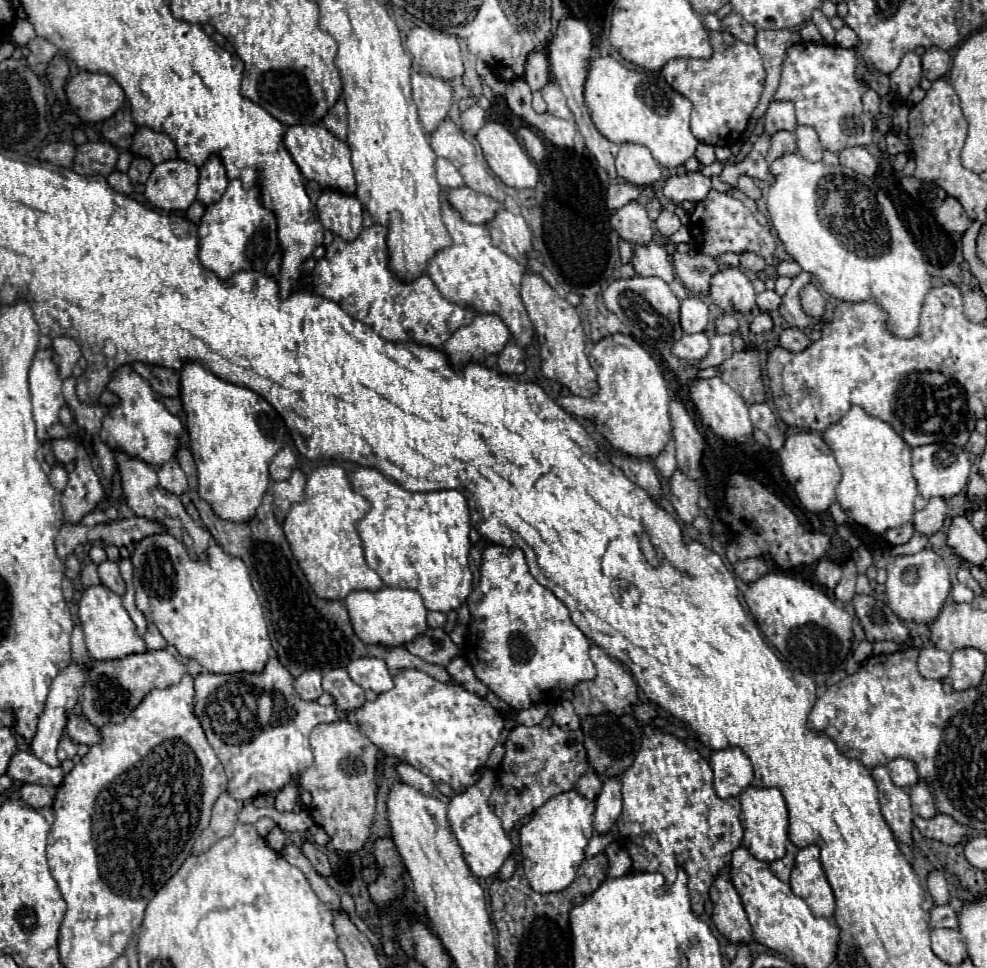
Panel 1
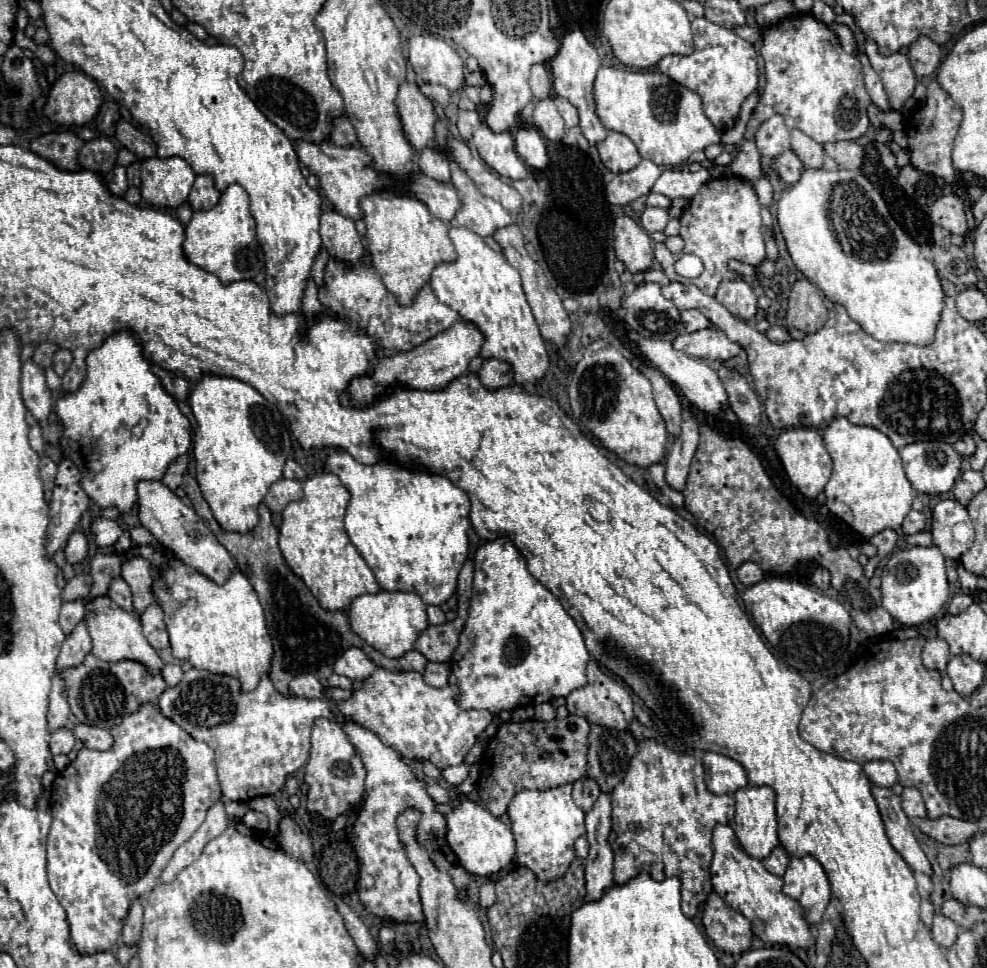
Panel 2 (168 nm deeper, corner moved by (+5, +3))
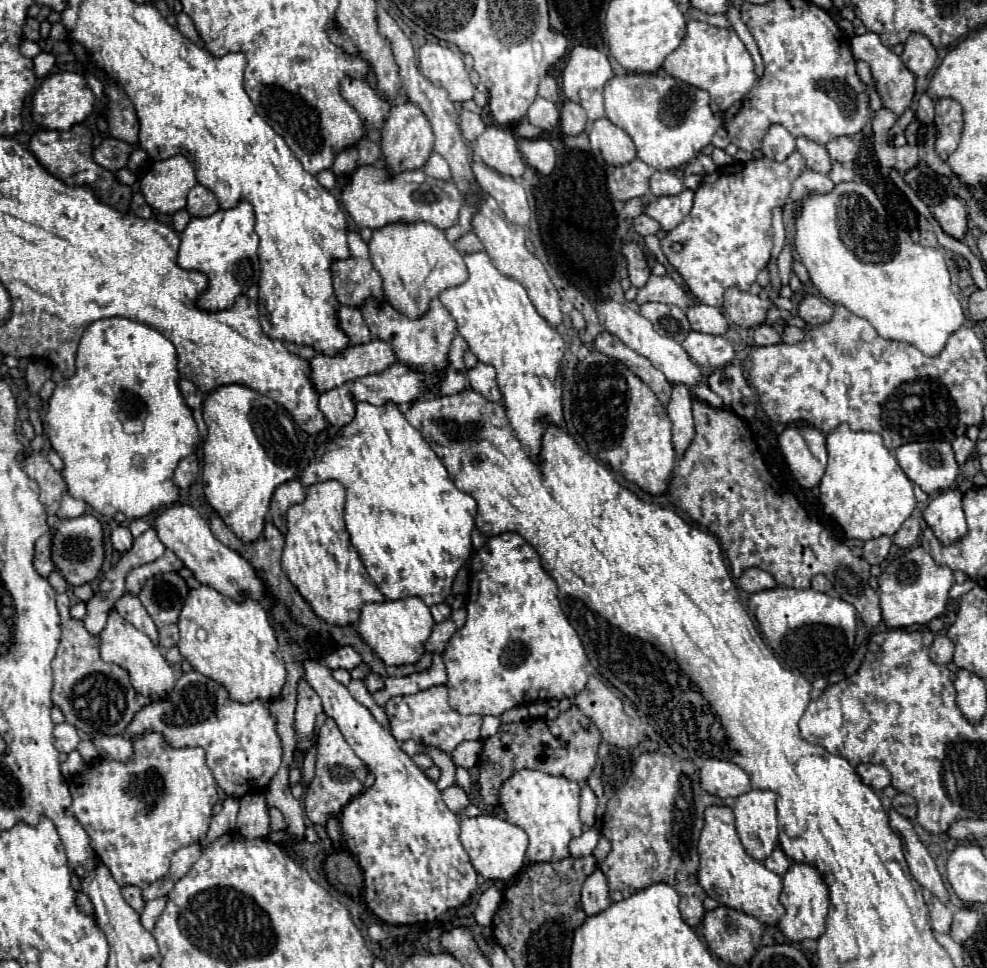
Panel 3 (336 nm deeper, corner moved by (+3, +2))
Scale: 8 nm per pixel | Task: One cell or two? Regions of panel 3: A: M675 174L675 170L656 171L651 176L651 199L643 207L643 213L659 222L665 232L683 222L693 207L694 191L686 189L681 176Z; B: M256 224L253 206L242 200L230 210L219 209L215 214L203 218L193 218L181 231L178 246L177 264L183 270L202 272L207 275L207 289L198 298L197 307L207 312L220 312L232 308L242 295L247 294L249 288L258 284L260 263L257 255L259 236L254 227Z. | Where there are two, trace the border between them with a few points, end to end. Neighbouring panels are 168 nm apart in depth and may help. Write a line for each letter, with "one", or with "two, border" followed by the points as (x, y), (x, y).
A: two, border (686, 189), (675, 195), (661, 195), (651, 198)
B: one

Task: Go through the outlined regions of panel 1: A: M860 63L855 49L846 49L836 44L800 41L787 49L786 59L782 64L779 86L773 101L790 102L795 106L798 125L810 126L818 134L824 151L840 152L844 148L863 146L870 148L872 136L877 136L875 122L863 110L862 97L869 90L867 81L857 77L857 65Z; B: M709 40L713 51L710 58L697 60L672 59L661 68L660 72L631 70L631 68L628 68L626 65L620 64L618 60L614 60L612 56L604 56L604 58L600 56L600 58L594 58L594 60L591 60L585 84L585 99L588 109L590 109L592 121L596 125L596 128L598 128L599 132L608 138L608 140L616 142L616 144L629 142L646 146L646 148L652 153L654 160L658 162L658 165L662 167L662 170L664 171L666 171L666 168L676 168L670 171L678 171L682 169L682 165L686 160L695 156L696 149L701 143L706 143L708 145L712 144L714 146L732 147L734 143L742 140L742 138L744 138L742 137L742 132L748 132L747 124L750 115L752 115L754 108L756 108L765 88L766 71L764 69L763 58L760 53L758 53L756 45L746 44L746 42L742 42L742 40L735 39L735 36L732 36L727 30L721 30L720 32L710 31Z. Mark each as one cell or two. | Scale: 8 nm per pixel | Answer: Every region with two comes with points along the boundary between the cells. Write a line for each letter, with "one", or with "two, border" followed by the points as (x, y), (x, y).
A: one
B: two, border (660, 72), (691, 103), (690, 128), (700, 143)

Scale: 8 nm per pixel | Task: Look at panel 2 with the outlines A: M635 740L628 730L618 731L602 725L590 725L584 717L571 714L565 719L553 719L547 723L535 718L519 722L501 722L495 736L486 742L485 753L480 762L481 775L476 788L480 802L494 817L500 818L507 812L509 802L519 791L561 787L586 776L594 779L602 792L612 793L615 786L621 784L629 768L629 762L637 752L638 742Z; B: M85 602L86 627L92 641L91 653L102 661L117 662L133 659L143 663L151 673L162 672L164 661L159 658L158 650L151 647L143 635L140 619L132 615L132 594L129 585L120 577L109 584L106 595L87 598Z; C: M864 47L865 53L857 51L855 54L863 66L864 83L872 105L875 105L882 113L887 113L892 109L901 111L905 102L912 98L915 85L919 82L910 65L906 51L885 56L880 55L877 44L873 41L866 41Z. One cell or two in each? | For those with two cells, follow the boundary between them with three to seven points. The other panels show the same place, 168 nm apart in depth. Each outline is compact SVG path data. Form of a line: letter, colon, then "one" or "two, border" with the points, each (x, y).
A: two, border (591, 725), (587, 736), (586, 775)
B: two, border (106, 595), (119, 606), (131, 613)
C: two, border (865, 53), (870, 66), (883, 85), (888, 103), (892, 108)

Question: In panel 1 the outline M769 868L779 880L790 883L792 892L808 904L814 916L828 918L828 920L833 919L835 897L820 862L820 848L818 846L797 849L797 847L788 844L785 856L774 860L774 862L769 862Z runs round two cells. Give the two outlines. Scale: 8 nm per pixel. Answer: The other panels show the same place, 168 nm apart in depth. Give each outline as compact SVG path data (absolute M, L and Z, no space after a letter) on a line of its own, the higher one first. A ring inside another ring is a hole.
M788 844L785 856L774 862L769 862L769 868L782 882L789 883L791 870L797 853L797 847Z
M820 848L797 849L789 883L792 892L802 898L814 916L833 919L835 897L820 862Z

